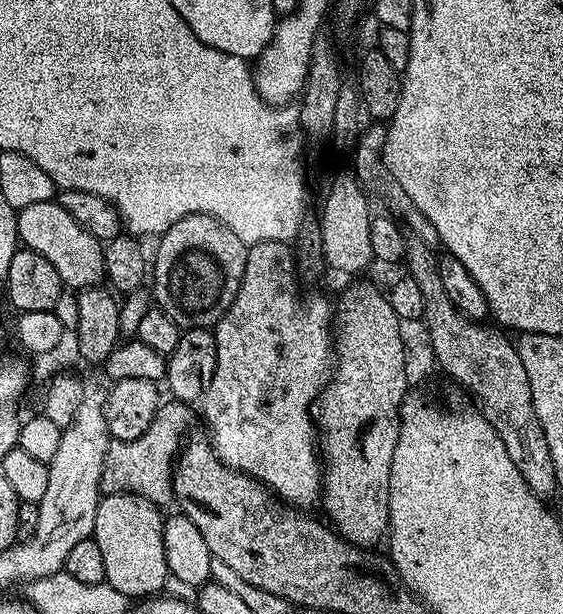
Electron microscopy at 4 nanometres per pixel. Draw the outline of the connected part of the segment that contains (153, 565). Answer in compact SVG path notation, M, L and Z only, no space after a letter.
M125 492L115 496L102 496L96 510L97 524L93 539L100 546L104 557L106 583L128 598L150 598L171 579L168 562L164 558L164 516L159 505L145 500L143 496L132 496Z

